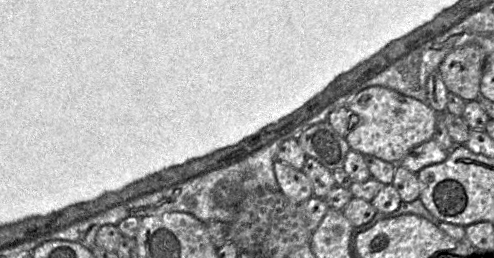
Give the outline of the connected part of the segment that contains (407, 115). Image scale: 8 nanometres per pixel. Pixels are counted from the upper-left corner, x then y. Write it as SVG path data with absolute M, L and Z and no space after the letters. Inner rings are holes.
M385 87L360 91L347 106L351 112L345 137L350 150L399 164L416 146L433 139L437 114L428 104Z

